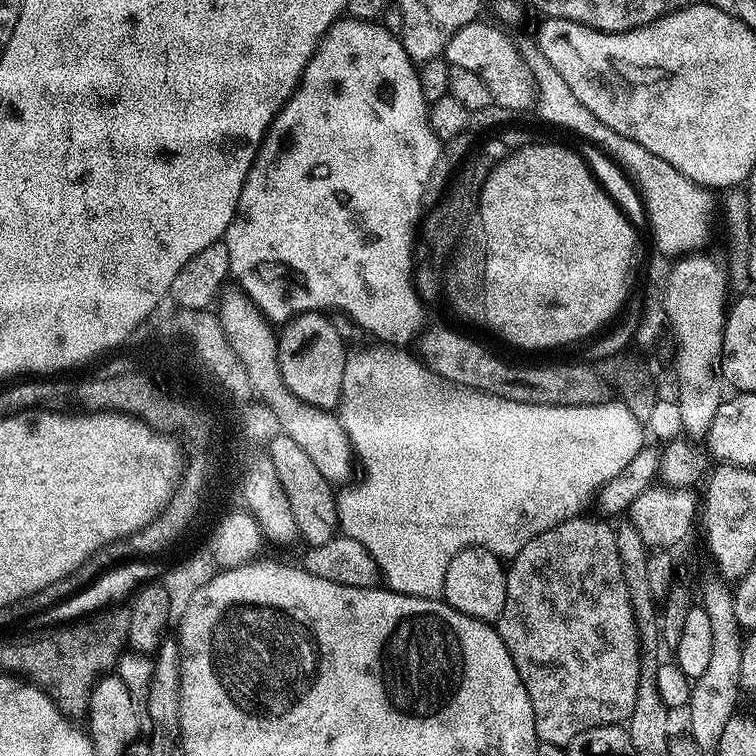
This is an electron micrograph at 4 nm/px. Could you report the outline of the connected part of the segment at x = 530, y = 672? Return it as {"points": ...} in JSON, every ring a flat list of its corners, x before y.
{"points":[[577,514,564,520,558,526,538,534,517,556,511,557,506,571,506,602,502,614,494,621,496,632,502,638,506,650,510,650,510,658,514,658,514,666,518,670,518,678,522,678,522,686,526,686,526,696,530,698,534,736,541,744,571,744,578,734,598,726,611,724,623,725,634,710,634,698,638,698,638,678,640,677,640,645,636,639,636,623,632,617,632,607,628,601,628,592,620,575,620,555,616,530,611,523,599,524,596,520,583,520]]}

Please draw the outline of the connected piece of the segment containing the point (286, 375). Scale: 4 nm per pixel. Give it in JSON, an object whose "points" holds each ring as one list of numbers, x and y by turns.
{"points":[[302,312,279,329,278,362,286,386,302,402,315,408,332,410,340,403,342,370,346,370,346,341,334,330,324,312]]}

